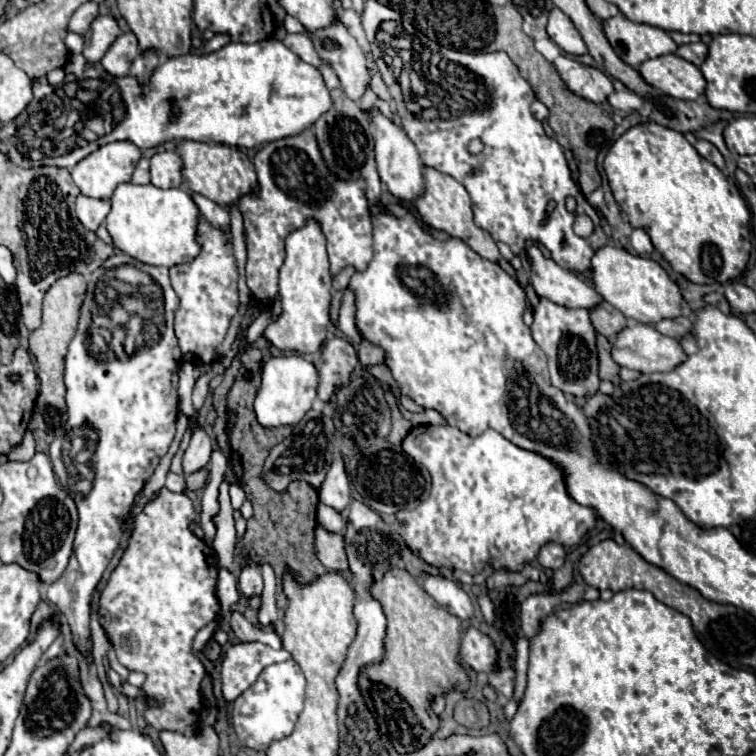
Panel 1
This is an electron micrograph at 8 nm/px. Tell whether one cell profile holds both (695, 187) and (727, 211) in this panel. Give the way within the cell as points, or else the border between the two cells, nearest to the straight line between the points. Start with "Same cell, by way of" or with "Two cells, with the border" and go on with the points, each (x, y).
Same cell, by way of (722, 202)

